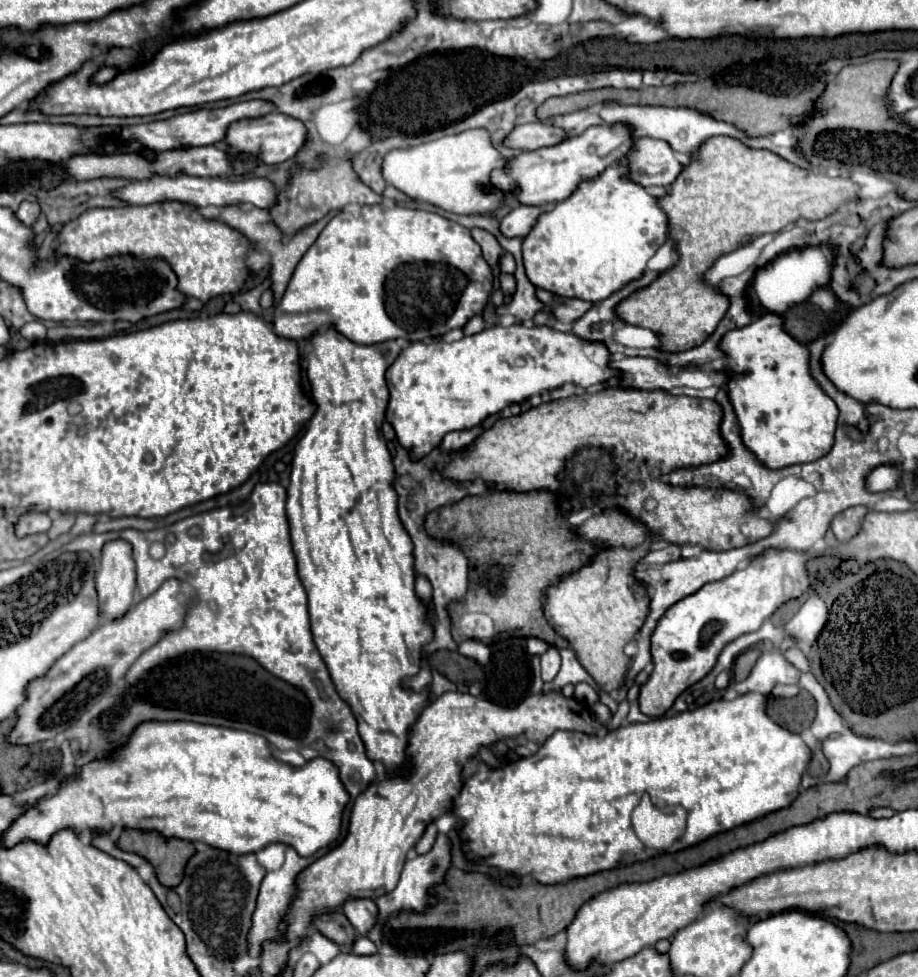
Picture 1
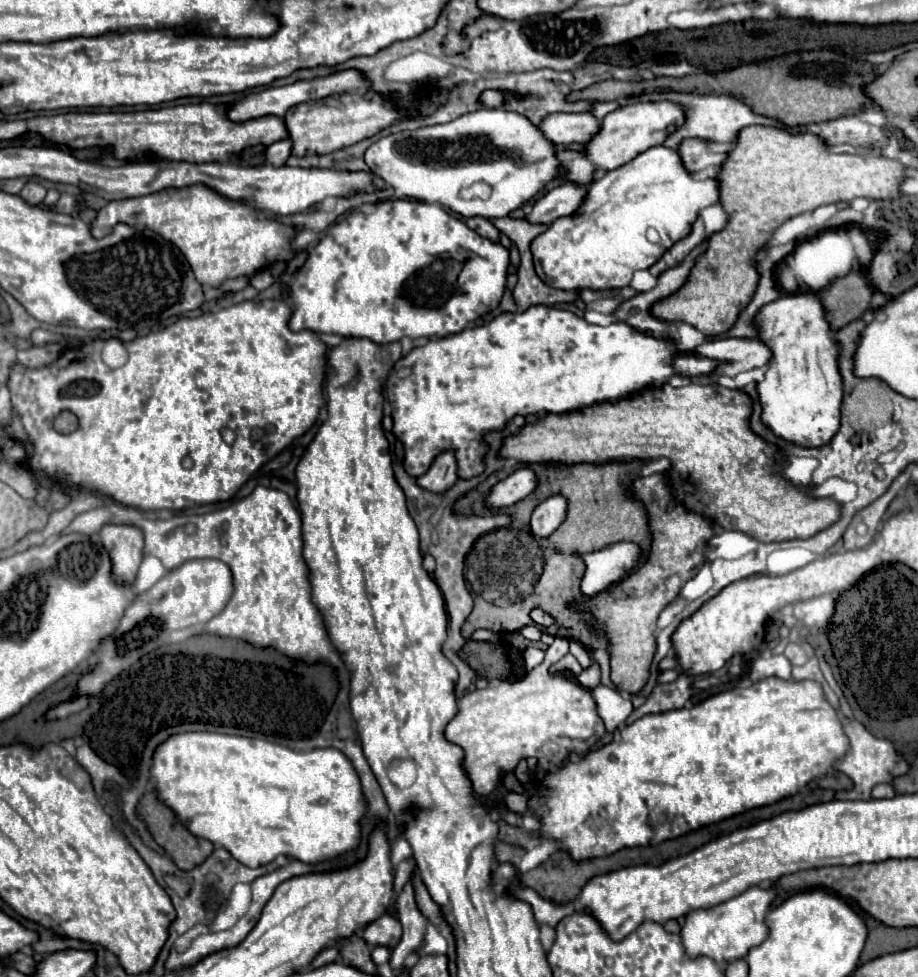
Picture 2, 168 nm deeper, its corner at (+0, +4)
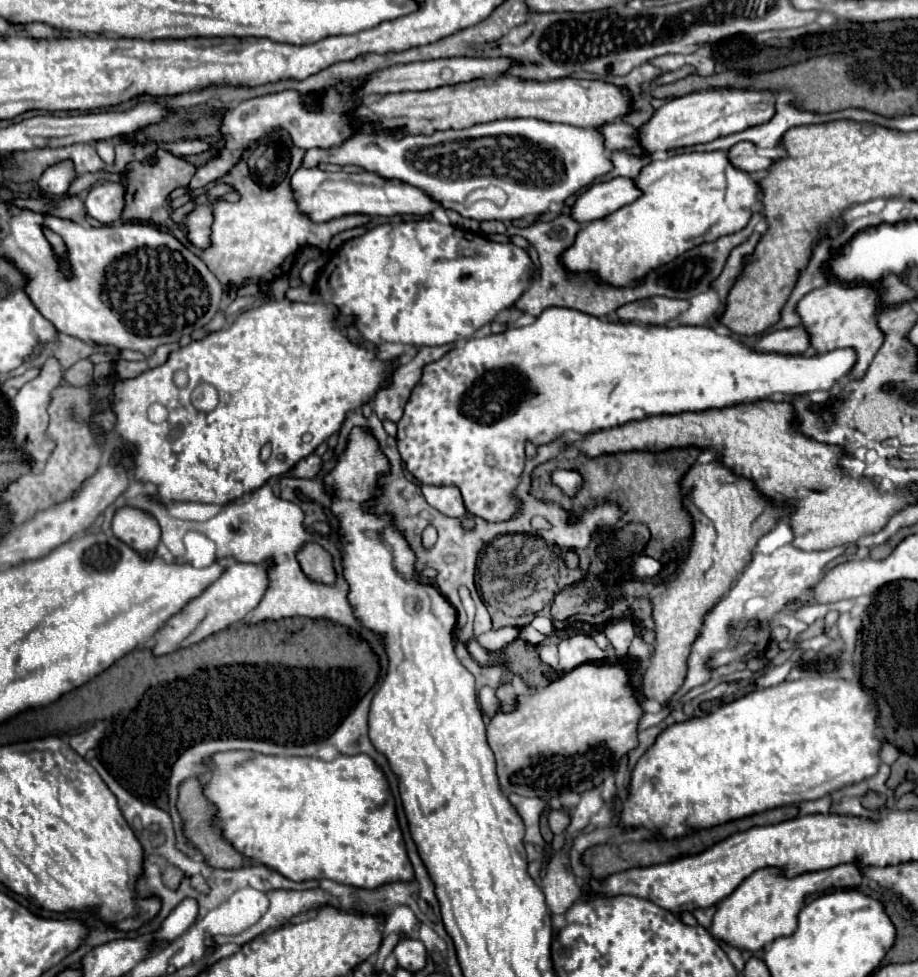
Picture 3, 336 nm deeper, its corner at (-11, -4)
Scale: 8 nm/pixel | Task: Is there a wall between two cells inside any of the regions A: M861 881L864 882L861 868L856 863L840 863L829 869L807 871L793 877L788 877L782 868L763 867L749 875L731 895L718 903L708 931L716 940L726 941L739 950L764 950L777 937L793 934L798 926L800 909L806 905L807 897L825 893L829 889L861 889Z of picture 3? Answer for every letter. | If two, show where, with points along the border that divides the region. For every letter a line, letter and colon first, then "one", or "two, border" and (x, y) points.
A: one

